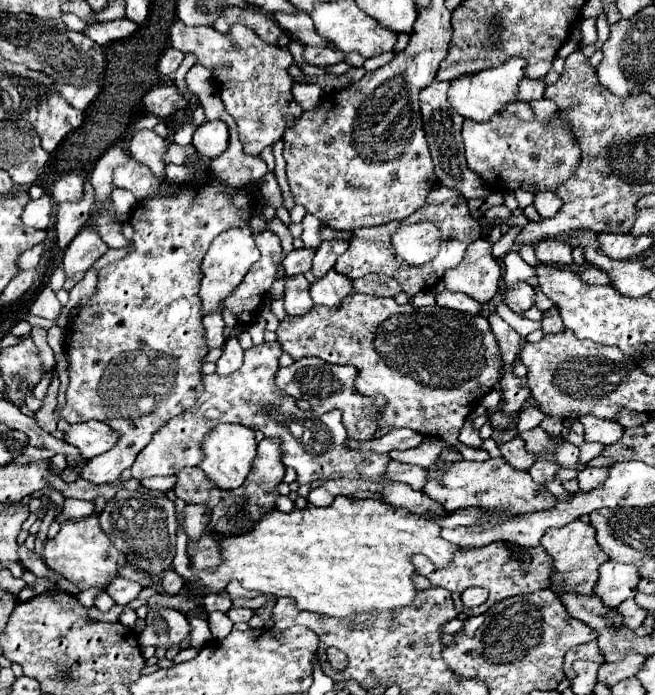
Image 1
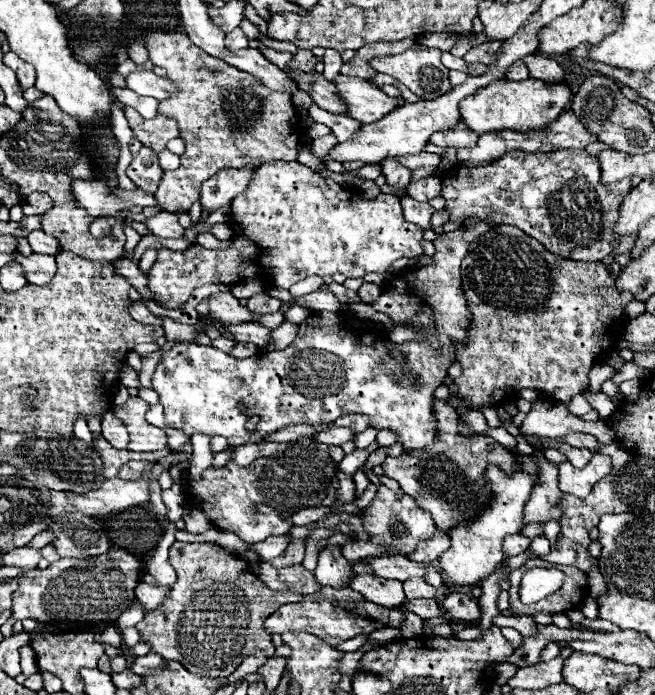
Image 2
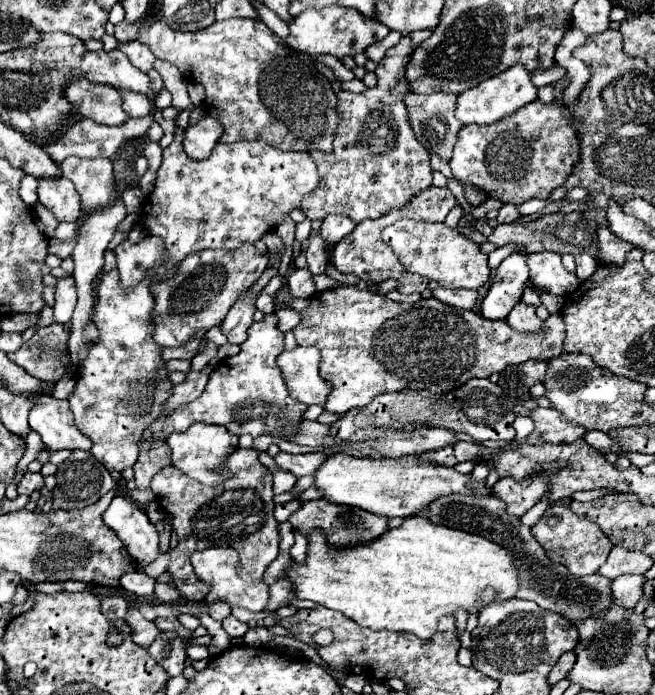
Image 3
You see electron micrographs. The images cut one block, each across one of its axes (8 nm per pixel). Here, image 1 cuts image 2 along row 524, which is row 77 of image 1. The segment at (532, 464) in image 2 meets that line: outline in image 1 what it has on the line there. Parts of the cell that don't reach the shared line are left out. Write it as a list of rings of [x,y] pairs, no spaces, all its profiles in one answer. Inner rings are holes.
[[[518,56],[508,58],[500,68],[488,68],[486,72],[476,72],[476,76],[460,76],[460,80],[450,82],[448,100],[456,106],[456,112],[462,118],[470,118],[476,122],[488,122],[498,110],[502,110],[506,104],[516,102],[518,82],[524,78],[526,62]]]

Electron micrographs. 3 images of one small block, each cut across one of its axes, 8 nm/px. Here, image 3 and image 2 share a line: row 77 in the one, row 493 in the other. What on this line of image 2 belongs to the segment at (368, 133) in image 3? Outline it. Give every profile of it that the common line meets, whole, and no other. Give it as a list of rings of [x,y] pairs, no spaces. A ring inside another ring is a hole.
[[[386,486],[378,488],[376,498],[372,500],[372,504],[368,506],[368,510],[358,514],[362,518],[364,530],[370,534],[370,540],[376,544],[384,544],[388,546],[388,556],[392,554],[402,554],[408,556],[410,552],[414,552],[416,544],[424,538],[432,538],[436,532],[436,524],[432,522],[430,514],[426,510],[422,510],[414,498],[410,498],[408,494],[404,494],[400,488],[398,490],[390,490]]]

